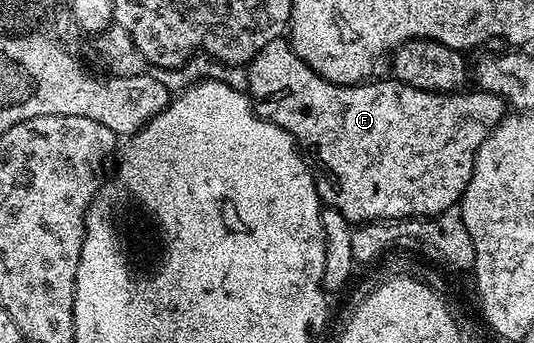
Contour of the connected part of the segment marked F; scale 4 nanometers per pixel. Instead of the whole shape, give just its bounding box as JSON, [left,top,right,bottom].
[247,39,507,223]

